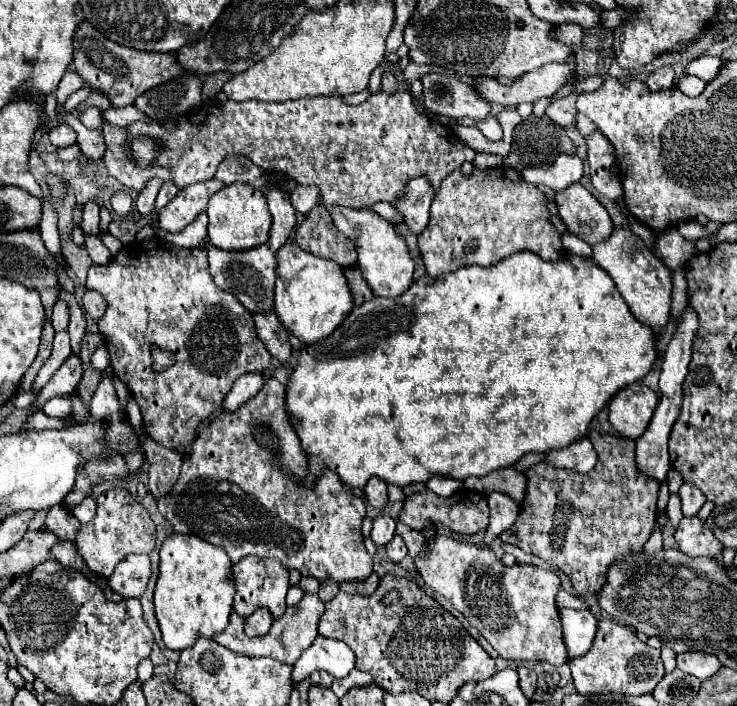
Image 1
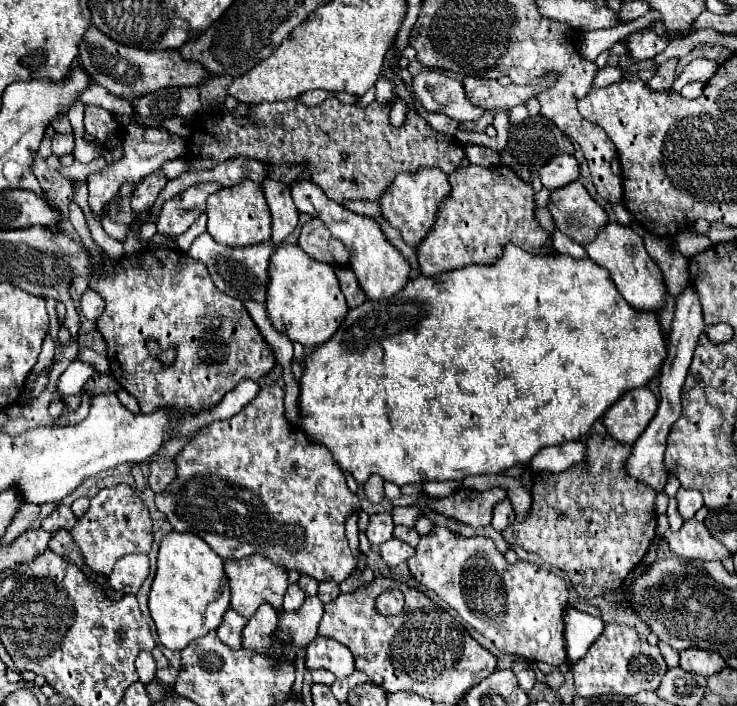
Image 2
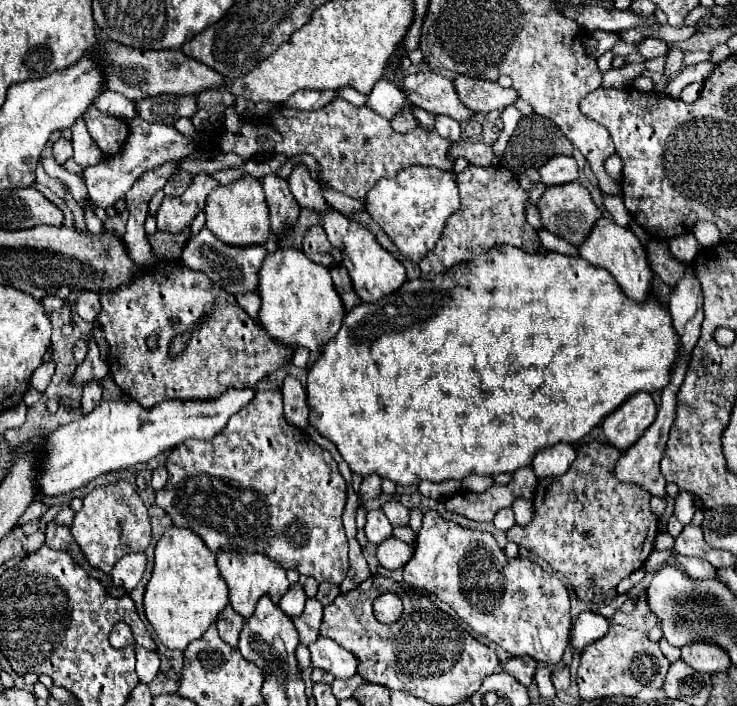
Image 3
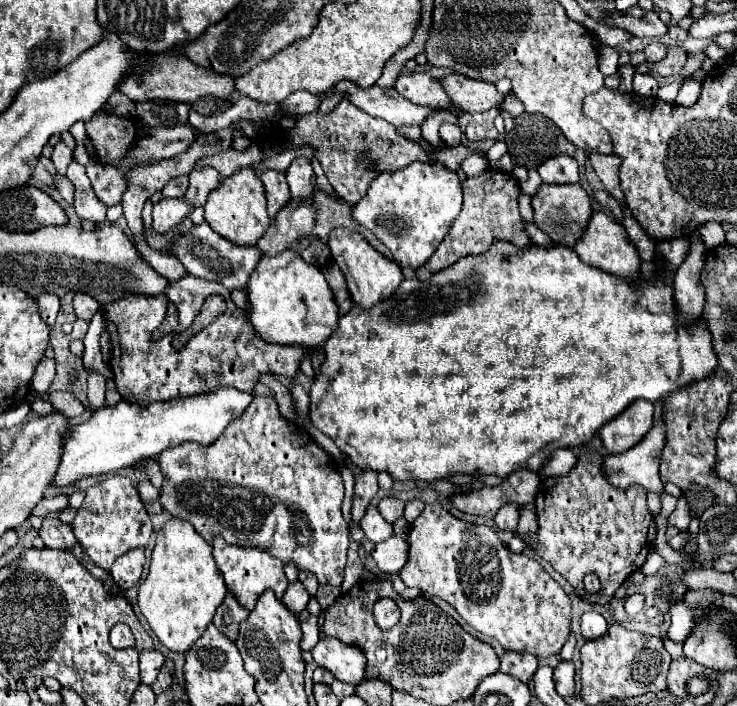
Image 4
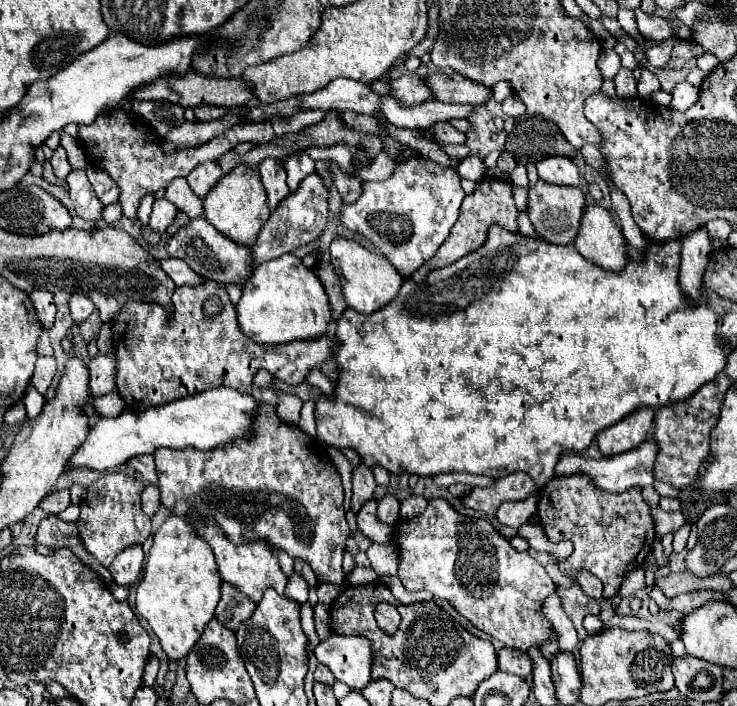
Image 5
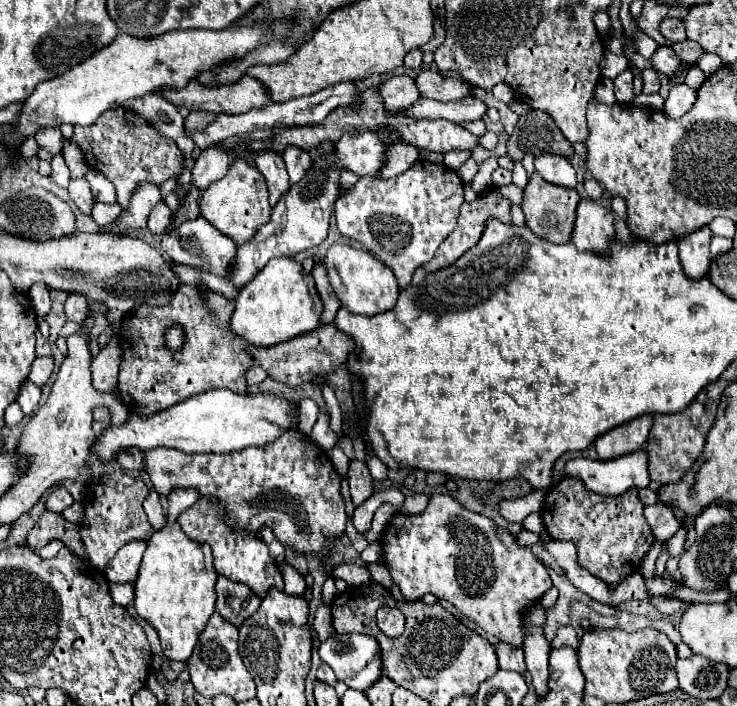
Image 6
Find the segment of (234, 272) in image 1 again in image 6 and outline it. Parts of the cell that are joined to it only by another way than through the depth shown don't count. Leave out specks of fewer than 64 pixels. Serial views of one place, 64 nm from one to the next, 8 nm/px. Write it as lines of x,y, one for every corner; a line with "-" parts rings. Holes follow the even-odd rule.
198,216
196,220
188,220
180,224
178,228
170,230
162,238
162,250
172,260
194,266
204,272
210,272
218,278
228,276
228,272
232,270
232,256
236,256
236,244
228,236
224,236
220,230
216,230
212,224
208,224
208,220
204,220
202,216

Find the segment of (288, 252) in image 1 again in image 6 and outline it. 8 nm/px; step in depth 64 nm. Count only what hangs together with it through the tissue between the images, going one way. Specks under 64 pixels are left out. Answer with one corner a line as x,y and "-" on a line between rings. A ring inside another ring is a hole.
270,260
252,284
244,284
236,300
232,330
254,346
274,346
316,330
322,320
322,300
312,274
298,272
296,260

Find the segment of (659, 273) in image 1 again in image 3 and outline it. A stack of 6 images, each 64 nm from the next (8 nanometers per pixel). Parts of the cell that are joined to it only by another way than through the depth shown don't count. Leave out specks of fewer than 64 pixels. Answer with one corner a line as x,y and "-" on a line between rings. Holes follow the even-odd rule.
600,218
594,226
594,230
590,232
590,236
586,238
584,244
578,246
580,250
580,256
584,260
588,260
590,264
594,266
600,266
600,268
606,268
614,280
620,284
622,292
634,300
634,302
644,302
650,298
652,294
652,278
654,278
654,272
648,264
648,258
646,258
646,250
642,246
642,242
634,236
634,232
630,228
622,228
618,226
612,218

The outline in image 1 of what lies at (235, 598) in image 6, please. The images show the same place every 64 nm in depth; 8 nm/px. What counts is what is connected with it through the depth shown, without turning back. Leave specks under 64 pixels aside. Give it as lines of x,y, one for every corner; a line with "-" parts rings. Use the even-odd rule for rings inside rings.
304,594
304,598
300,600
300,604
290,606
286,610
286,614
280,620
274,620
269,632
261,637
250,639
244,634
244,618
240,618
236,612
232,612
230,616
230,624
214,636
214,640
226,648
230,648
236,654
246,654
246,656
270,656
276,658
280,662
286,664
294,664
300,654
312,644
312,640
318,636
316,626
320,622
320,616
324,614
324,602
318,598
318,594

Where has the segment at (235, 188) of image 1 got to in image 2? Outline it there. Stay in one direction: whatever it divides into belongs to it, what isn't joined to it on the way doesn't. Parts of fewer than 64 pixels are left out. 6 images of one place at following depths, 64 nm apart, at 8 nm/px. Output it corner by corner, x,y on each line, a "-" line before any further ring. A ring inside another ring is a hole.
242,180
236,186
222,188
208,196
208,234
224,246
254,246
270,240
270,212
262,188
252,180

